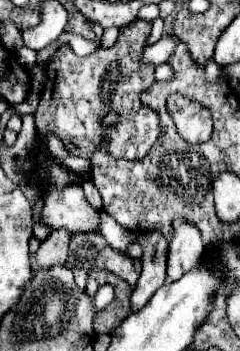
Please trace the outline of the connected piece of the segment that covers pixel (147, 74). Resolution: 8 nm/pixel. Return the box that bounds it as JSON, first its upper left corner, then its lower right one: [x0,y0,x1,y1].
[30,21,160,187]

